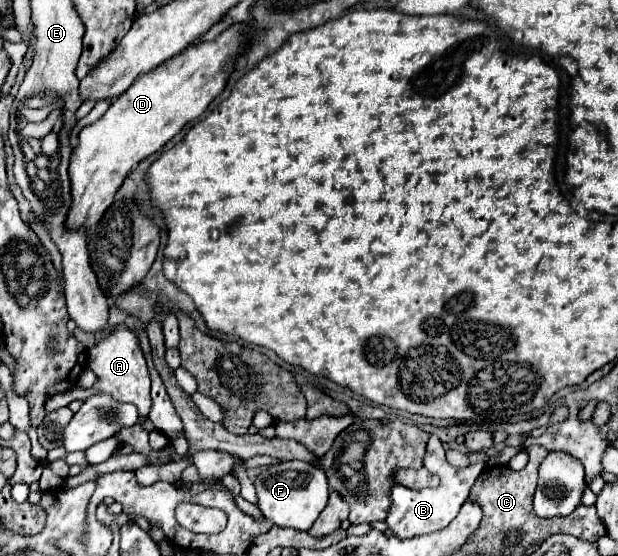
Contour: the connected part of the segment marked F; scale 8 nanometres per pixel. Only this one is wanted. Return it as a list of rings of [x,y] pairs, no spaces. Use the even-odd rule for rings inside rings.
[[[300,460],[268,466],[268,470],[264,470],[264,474],[256,478],[254,486],[260,500],[260,512],[268,520],[272,520],[280,528],[296,528],[302,532],[306,532],[314,524],[318,514],[326,508],[330,494],[324,472],[320,468],[314,468],[314,464]]]

